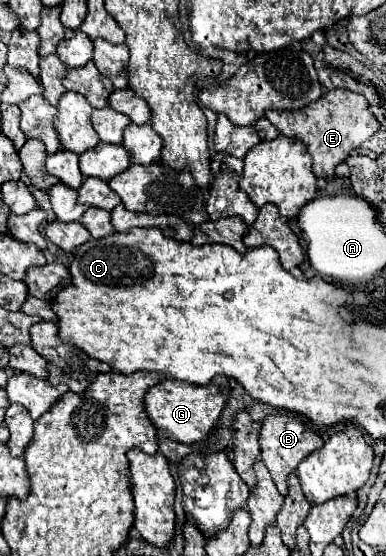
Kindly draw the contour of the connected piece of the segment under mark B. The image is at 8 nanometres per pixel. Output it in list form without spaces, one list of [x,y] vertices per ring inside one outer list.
[[[278,413],[278,415],[270,415],[262,427],[260,427],[260,451],[262,451],[262,461],[266,463],[280,495],[286,495],[286,479],[290,473],[296,471],[298,463],[304,461],[306,457],[310,457],[320,445],[322,445],[322,437],[318,433],[314,433],[302,419],[298,419],[296,415],[284,415],[284,413]]]

